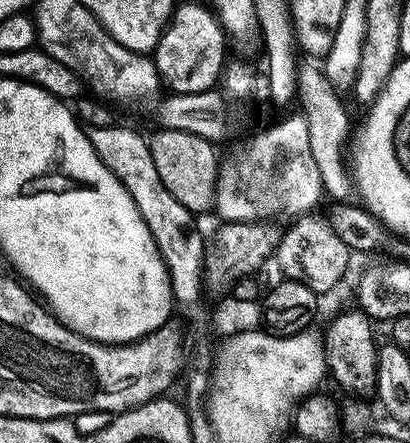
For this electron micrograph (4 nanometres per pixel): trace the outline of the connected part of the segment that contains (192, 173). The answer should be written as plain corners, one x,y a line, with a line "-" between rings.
159,127
157,131
149,133
148,143
160,182
164,182
168,194
172,194
172,198
181,202
191,214
210,212
215,201
215,177
220,161
219,155
214,154
215,145
184,130

